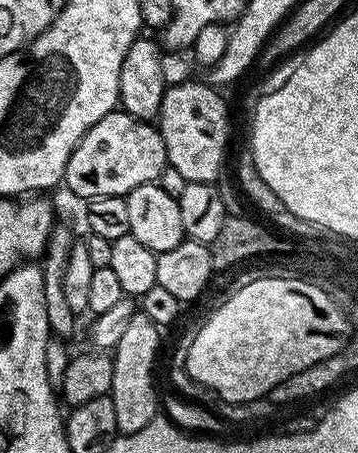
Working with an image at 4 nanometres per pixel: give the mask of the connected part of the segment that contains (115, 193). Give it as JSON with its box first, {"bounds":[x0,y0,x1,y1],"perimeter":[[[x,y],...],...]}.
{"bounds":[64,111,165,199],"perimeter":[[[114,111],[103,115],[95,127],[83,135],[83,139],[75,147],[71,159],[65,168],[64,188],[69,188],[77,197],[92,199],[95,197],[126,197],[131,190],[140,185],[152,185],[160,178],[165,170],[165,148],[161,138],[161,130],[156,124],[140,121],[138,117],[132,117],[124,111]]]}

